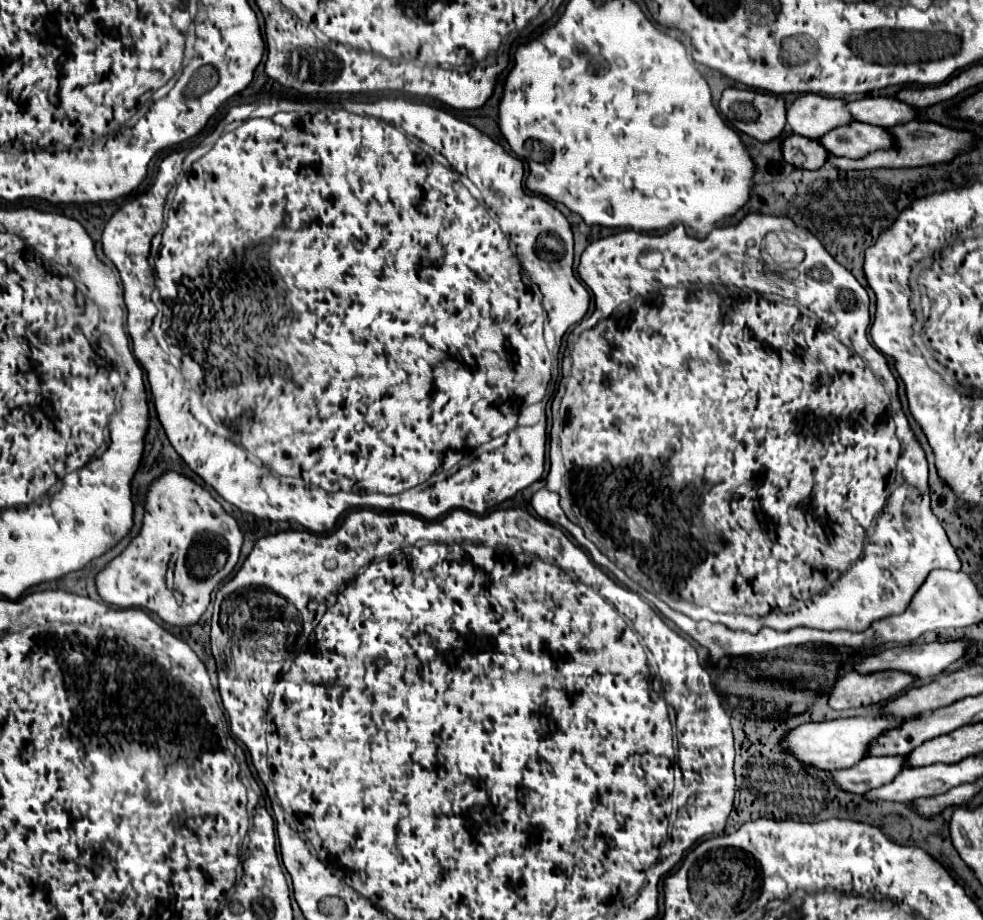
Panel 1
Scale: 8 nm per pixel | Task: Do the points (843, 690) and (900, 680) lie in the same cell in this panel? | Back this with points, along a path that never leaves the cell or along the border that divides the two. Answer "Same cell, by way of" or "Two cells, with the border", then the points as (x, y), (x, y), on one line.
Same cell, by way of (872, 689)

